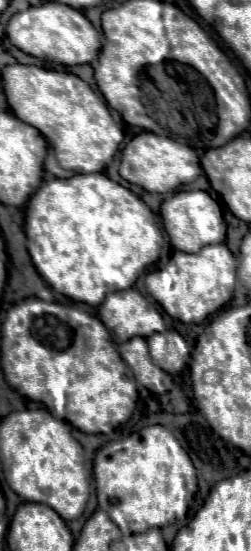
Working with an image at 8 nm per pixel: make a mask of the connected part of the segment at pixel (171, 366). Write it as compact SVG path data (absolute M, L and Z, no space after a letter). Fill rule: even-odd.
M164 331L146 339L154 363L170 375L180 373L190 361L188 343L178 331Z

